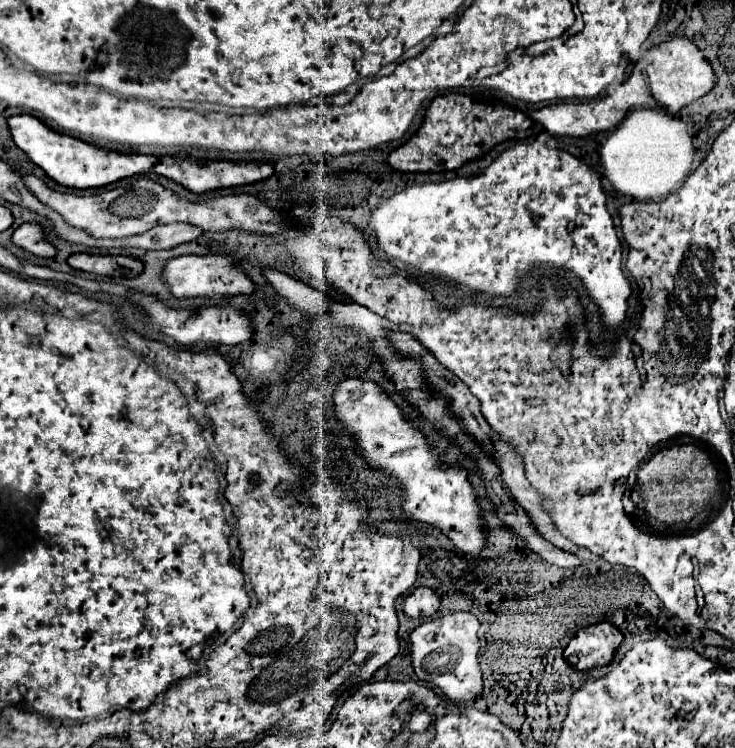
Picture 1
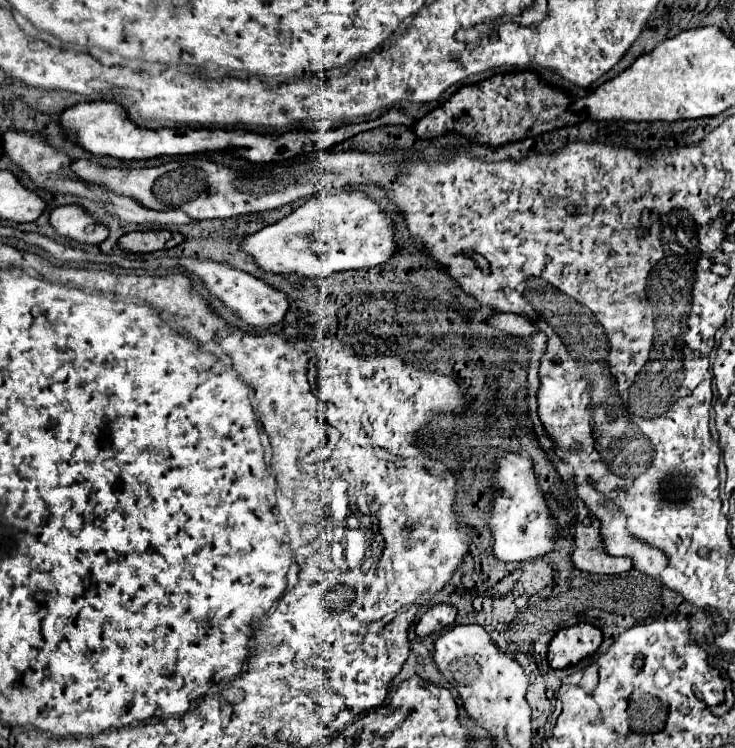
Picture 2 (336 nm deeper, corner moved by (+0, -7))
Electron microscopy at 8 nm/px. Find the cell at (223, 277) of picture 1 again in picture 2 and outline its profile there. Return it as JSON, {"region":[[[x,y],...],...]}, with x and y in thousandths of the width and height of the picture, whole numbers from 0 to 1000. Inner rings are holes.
{"region":[[[494,257],[459,262],[429,262],[377,299],[328,321],[328,334],[369,366],[407,366],[415,372],[442,372],[459,364],[521,353],[535,337],[535,307],[518,278]]]}

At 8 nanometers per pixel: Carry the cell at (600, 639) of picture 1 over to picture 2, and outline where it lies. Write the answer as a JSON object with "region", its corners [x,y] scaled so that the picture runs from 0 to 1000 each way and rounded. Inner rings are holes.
{"region":[[[785,834],[777,840],[766,840],[747,861],[747,890],[750,893],[771,893],[777,888],[790,885],[793,880],[807,877],[820,858],[820,848],[815,840],[804,834]]]}

